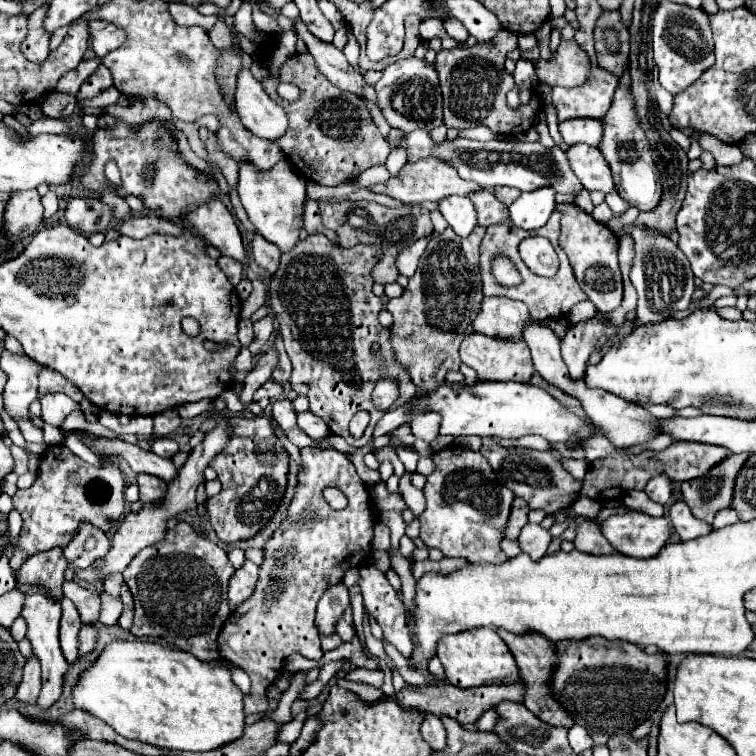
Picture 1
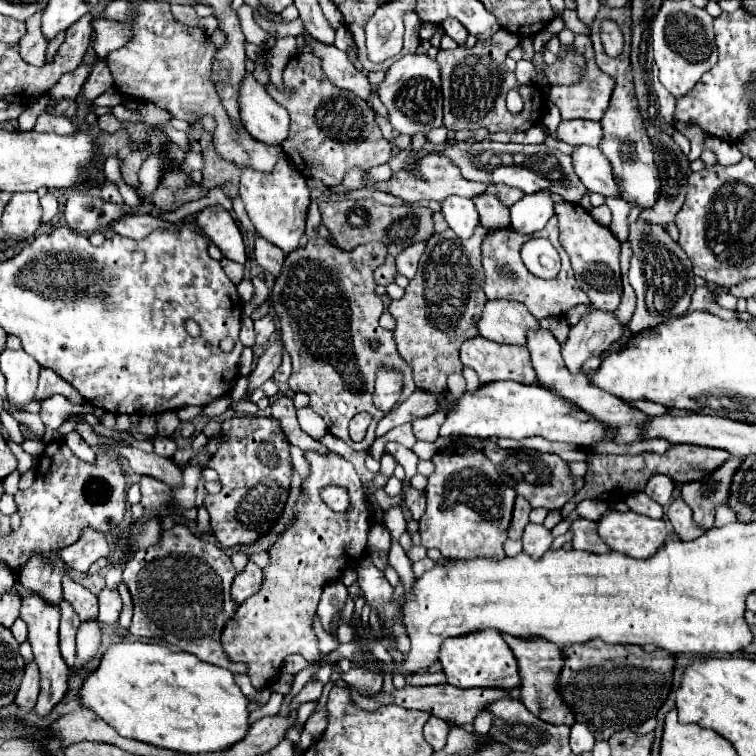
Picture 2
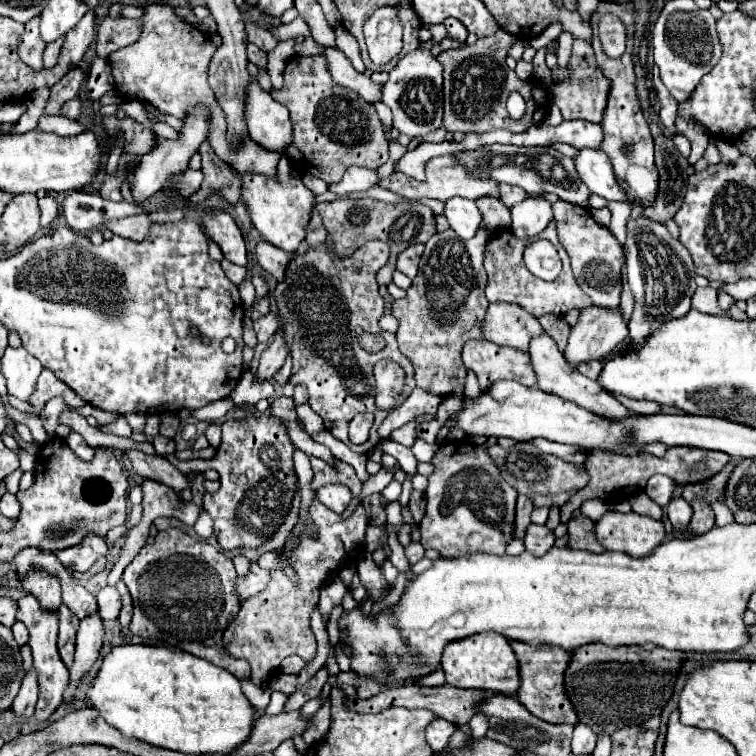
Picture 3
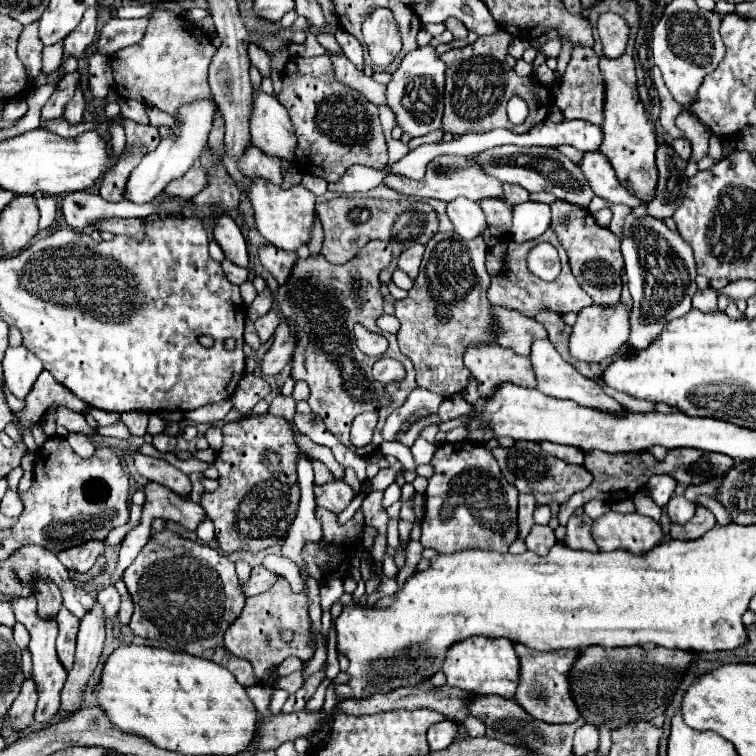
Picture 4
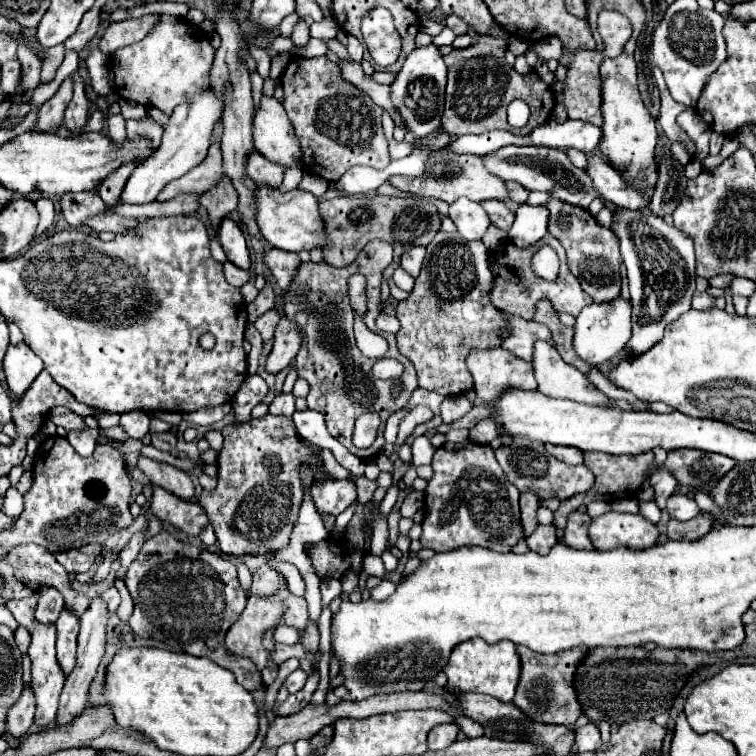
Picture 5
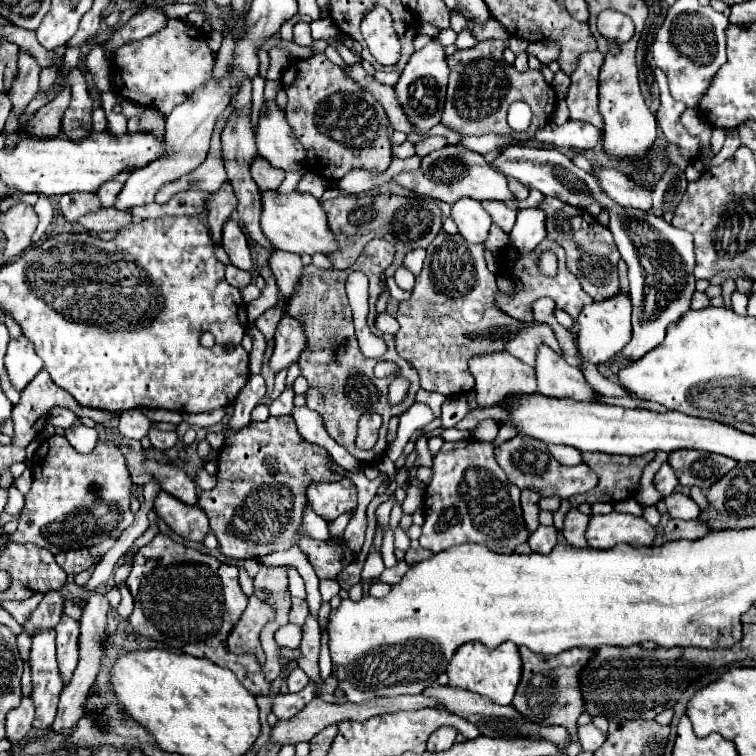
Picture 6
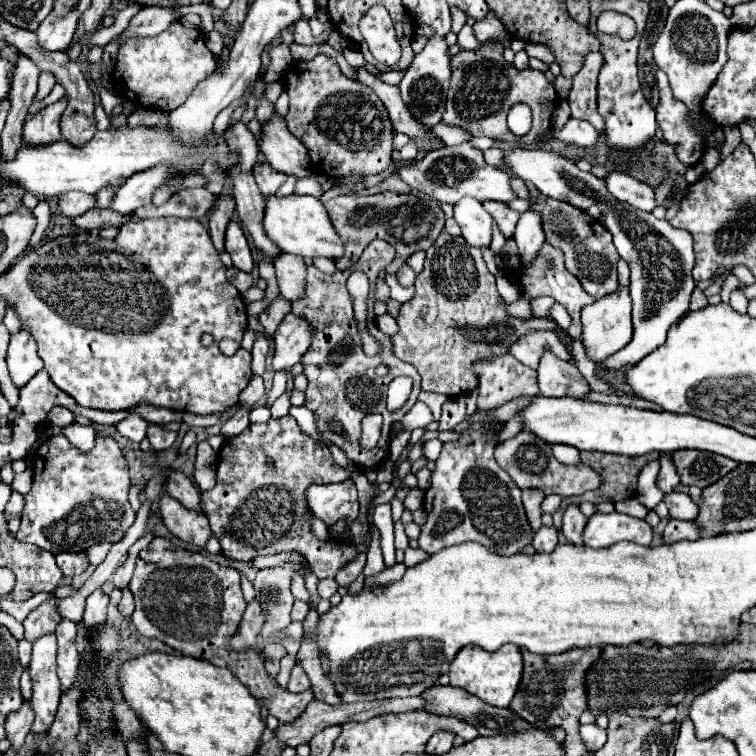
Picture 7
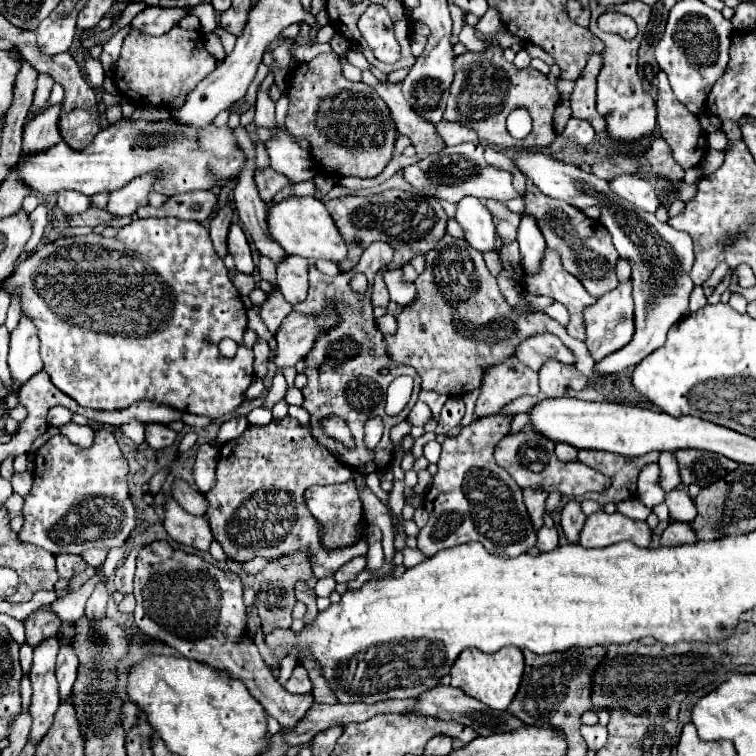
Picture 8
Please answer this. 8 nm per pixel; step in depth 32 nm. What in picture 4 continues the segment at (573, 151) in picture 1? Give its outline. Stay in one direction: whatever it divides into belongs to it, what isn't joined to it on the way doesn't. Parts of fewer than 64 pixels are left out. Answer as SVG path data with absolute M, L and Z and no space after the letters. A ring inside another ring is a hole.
M586 152L580 168L584 176L588 176L588 182L592 184L592 190L596 192L596 196L614 204L624 204L628 208L636 208L644 204L636 194L632 194L618 180L612 164L608 164L608 158L602 152Z

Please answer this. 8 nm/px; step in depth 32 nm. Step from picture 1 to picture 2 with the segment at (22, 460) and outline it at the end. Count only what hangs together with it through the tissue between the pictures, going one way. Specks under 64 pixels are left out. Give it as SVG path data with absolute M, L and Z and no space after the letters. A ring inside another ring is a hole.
M6 436L6 444L8 444L8 448L14 452L14 456L18 458L18 472L28 472L30 468L32 468L32 464L34 464L34 456L30 456L30 454L26 454L24 450L22 450L22 446L20 444L16 444L10 436Z

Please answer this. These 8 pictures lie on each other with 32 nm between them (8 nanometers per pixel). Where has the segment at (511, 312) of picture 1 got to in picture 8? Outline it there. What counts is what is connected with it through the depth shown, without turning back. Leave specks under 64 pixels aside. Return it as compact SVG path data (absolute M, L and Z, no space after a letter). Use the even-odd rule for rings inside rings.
M540 334L532 336L532 340L524 340L524 344L520 344L520 348L516 350L516 358L536 372L550 358L564 364L576 364L574 354L552 334Z

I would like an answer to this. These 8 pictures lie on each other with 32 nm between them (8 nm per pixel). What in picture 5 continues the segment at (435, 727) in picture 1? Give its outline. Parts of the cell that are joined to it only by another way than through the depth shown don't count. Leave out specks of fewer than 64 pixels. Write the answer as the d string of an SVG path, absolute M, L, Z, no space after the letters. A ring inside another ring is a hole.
M440 724L428 734L428 750L444 750L456 740L458 728L452 724Z

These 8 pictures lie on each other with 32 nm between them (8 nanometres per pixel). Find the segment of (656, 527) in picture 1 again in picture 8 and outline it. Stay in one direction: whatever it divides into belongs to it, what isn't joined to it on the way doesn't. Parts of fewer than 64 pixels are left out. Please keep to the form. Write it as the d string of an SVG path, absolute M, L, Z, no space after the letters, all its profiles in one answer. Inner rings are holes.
M598 510L590 514L580 530L580 544L586 548L602 548L622 540L628 540L636 546L648 546L652 532L646 522L632 520L620 512L606 514Z

